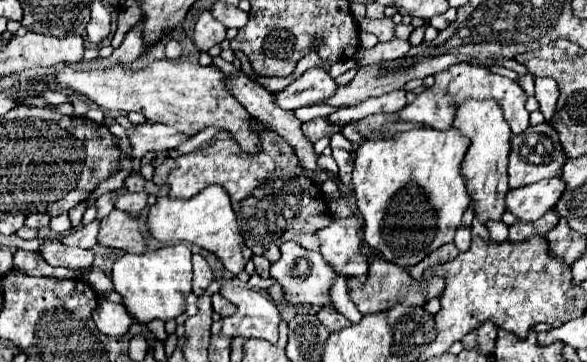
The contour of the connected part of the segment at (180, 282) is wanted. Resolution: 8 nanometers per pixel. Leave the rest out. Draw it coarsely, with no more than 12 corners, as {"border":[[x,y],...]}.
{"border":[[191,248],[123,254],[111,280],[135,322],[173,320]]}

